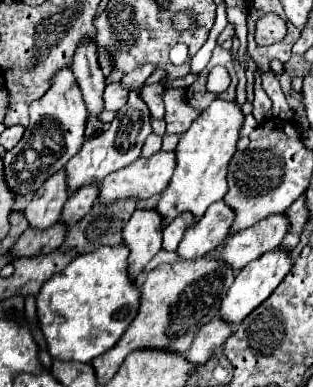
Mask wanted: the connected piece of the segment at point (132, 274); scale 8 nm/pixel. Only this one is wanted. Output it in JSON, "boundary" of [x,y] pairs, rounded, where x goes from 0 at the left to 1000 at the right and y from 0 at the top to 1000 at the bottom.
{"boundary":[[[431,543],[393,589],[393,630],[412,641],[412,724],[438,724],[476,672],[514,646],[514,558],[495,543]]]}

